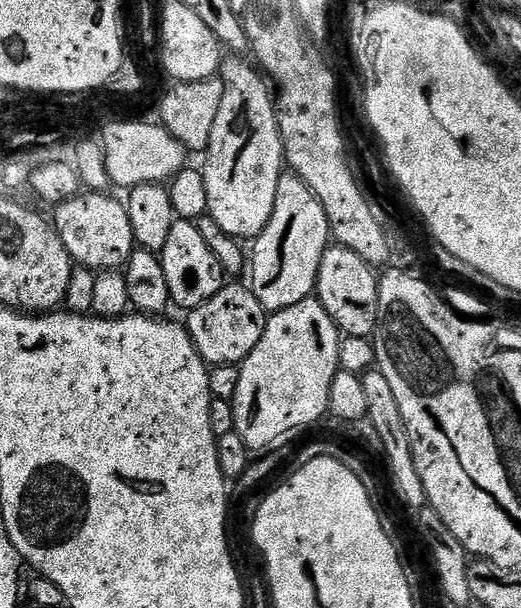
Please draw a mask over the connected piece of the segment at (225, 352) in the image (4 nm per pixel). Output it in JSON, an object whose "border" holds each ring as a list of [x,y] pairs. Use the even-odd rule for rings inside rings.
{"border":[[[242,282],[227,283],[216,295],[208,298],[208,302],[204,302],[199,308],[189,309],[188,331],[196,350],[207,365],[241,365],[248,358],[248,354],[256,350],[256,342],[260,342],[266,329],[266,308],[260,306],[256,294],[245,283],[238,283]]]}

